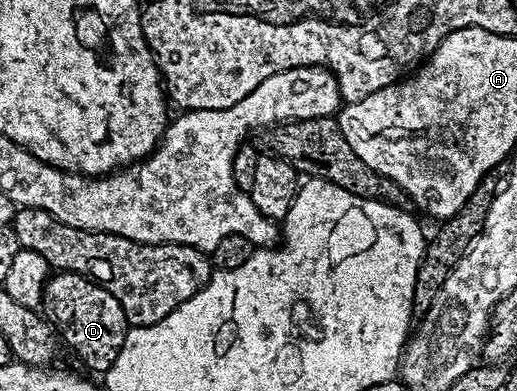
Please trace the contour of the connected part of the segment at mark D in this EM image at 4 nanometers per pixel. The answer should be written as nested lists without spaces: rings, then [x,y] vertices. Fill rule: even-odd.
[[[68,272],[54,273],[45,284],[43,310],[51,319],[56,333],[63,339],[64,345],[66,342],[91,369],[109,370],[116,364],[120,354],[122,357],[130,324],[125,319],[119,300],[115,300],[111,292],[107,292],[92,278]]]

